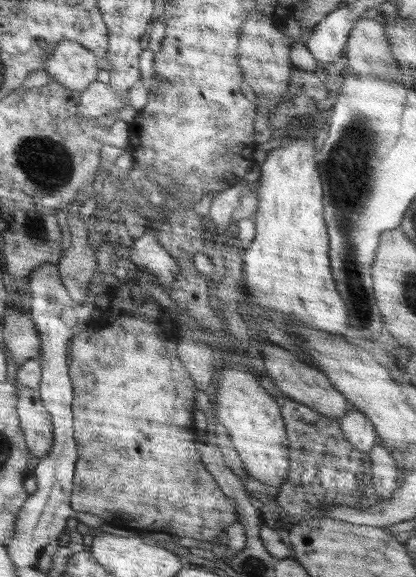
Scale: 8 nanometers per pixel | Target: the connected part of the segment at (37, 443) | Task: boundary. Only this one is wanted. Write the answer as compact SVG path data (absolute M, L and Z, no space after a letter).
M19 385L16 411L28 452L41 460L47 458L52 445L52 424L49 411L44 407L38 389Z

